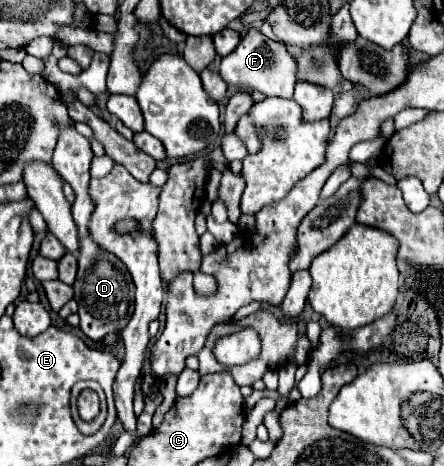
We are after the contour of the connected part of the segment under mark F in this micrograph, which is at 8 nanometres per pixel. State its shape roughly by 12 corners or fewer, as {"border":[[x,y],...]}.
{"border":[[250,30],[222,58],[226,84],[292,98],[296,62]]}

